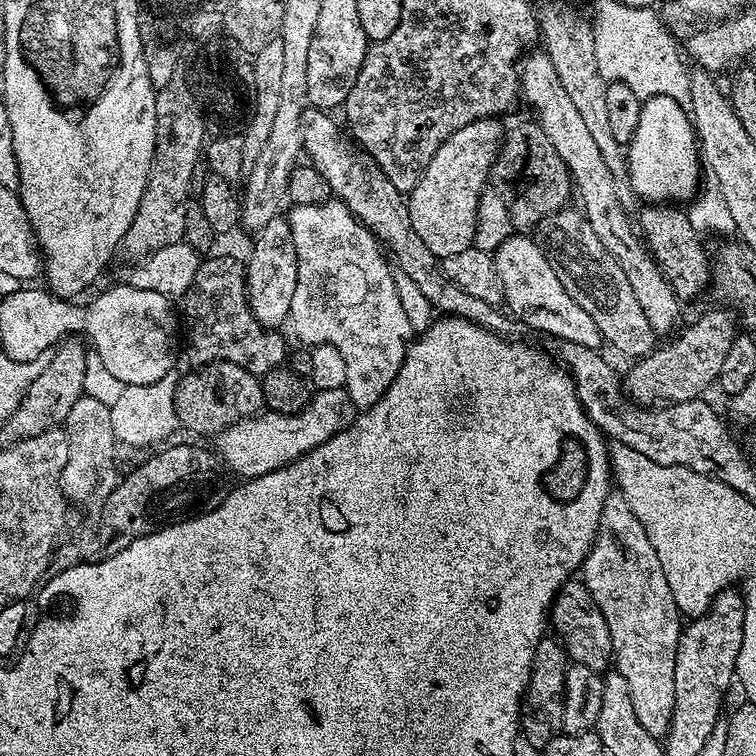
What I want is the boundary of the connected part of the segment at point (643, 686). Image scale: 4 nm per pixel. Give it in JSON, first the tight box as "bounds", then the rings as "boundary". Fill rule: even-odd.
{"bounds":[583,494,682,738],"boundary":[[[619,494],[609,495],[604,503],[596,541],[584,559],[583,572],[583,587],[602,610],[602,618],[610,628],[614,668],[630,686],[638,722],[642,722],[646,734],[663,738],[674,710],[674,662],[682,617],[642,522],[634,518],[634,510]]]}

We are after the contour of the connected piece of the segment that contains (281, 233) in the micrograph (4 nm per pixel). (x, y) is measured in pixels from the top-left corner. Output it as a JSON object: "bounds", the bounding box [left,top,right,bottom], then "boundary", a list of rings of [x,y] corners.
{"bounds":[245,215,298,329],"boundary":[[[283,215],[270,218],[270,222],[266,222],[266,226],[262,226],[254,234],[253,240],[256,241],[252,244],[252,253],[249,254],[248,258],[246,257],[247,272],[245,274],[245,286],[247,288],[249,308],[253,312],[254,318],[257,319],[258,323],[260,323],[263,328],[279,329],[281,327],[280,323],[285,323],[285,321],[288,320],[290,302],[294,302],[294,286],[298,282],[298,254],[294,251],[294,234],[290,234],[290,222]]]}

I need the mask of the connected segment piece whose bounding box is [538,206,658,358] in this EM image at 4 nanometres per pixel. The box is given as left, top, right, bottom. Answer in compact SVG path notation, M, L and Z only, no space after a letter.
M565 207L553 212L538 225L539 243L548 253L548 261L558 274L562 286L594 318L601 337L608 340L620 352L631 358L641 358L651 352L658 344L658 333L646 322L646 314L634 298L634 290L630 286L630 278L622 270L622 266L612 256L608 245L598 234L594 234L594 226L584 217L583 211Z

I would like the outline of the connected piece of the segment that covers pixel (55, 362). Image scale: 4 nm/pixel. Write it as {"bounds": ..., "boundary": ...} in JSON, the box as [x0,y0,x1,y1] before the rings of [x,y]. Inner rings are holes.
{"bounds":[6,338,87,441],"boundary":[[[65,338],[56,345],[54,355],[56,357],[40,373],[36,372],[31,377],[20,405],[6,421],[6,428],[13,441],[25,440],[34,434],[45,432],[47,428],[63,425],[74,404],[85,395],[83,384],[87,368],[85,341],[80,338]]]}

